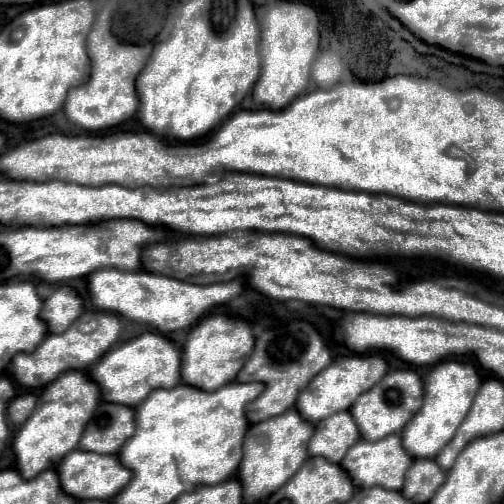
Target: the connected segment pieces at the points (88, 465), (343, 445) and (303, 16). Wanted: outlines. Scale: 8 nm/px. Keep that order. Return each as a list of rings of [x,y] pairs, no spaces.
[[[71,451],[71,455],[65,455],[59,465],[55,467],[55,473],[59,477],[61,491],[65,495],[71,495],[77,501],[85,499],[99,499],[109,501],[113,499],[131,479],[131,473],[119,463],[115,455],[99,455],[99,453],[87,453],[87,451]]]
[[[349,411],[335,413],[315,425],[315,433],[307,443],[311,457],[325,457],[331,463],[339,463],[343,455],[359,441],[359,429]]]
[[[283,3],[281,11],[279,9],[269,11],[269,15],[263,19],[263,27],[267,29],[265,31],[267,45],[261,45],[259,49],[261,75],[253,89],[253,101],[257,105],[265,105],[279,111],[281,107],[287,107],[287,103],[291,103],[291,99],[295,99],[309,81],[311,63],[319,51],[319,19],[317,13],[307,5]]]

